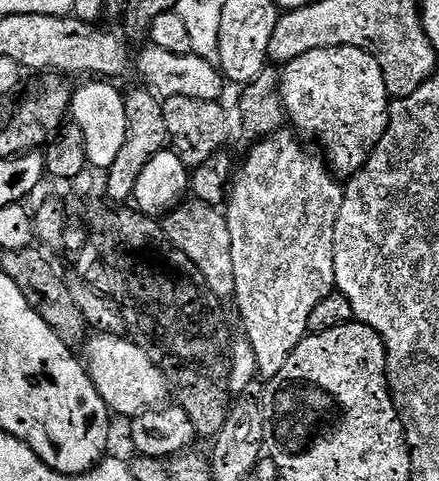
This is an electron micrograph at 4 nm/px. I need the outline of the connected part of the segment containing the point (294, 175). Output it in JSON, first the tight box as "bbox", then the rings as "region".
{"bbox":[224,131,344,379],"region":[[[283,131],[271,133],[261,139],[255,140],[246,157],[246,162],[241,162],[236,176],[232,182],[232,188],[228,194],[228,204],[225,206],[224,214],[231,236],[232,268],[235,272],[235,293],[233,300],[238,301],[238,311],[242,315],[242,325],[246,328],[245,340],[250,342],[254,352],[253,368],[258,368],[258,373],[263,379],[269,379],[280,375],[280,367],[288,363],[288,355],[296,351],[296,347],[308,335],[308,319],[312,311],[316,311],[316,303],[324,299],[328,294],[335,292],[334,283],[334,236],[336,235],[336,219],[340,215],[342,206],[342,194],[344,185],[341,180],[324,164],[323,158],[317,152],[309,153],[303,142],[293,132]]]}

